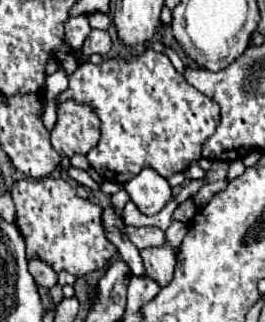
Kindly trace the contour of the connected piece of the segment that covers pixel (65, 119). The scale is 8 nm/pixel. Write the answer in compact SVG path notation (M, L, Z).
M65 99L63 103L57 103L57 123L51 131L51 145L53 149L63 157L73 157L77 153L87 155L101 137L101 121L97 119L97 113L87 103L77 103L75 99Z

